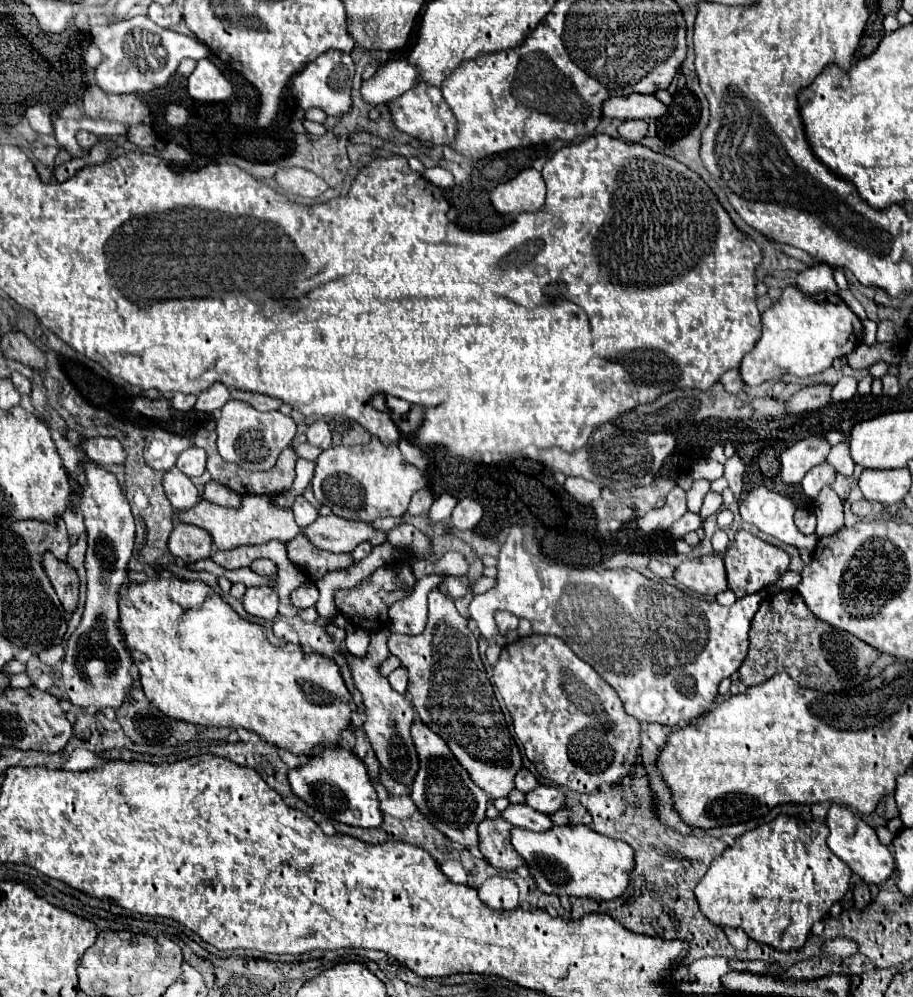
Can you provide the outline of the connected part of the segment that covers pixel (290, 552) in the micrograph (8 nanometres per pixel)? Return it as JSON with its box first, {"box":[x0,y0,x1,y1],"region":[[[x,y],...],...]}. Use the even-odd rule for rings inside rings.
{"box":[287,538,351,580],"region":[[[293,538],[287,542],[287,556],[311,580],[323,578],[331,570],[345,570],[351,566],[351,554],[331,554],[319,550],[307,538]]]}

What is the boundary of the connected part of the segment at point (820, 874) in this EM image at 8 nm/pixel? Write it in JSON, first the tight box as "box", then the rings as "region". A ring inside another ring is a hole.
{"box":[695,815,851,952],"region":[[[779,815],[775,820],[745,832],[735,840],[733,846],[729,846],[713,860],[711,868],[697,884],[695,898],[699,910],[713,924],[741,928],[749,938],[761,944],[769,944],[775,950],[787,952],[801,948],[807,940],[807,934],[811,932],[811,926],[821,920],[829,908],[849,890],[851,868],[827,848],[825,840],[827,826],[824,822],[805,823],[788,815]]]}

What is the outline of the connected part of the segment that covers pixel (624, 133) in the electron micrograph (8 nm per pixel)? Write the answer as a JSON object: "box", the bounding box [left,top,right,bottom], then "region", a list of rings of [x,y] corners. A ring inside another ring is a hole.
{"box":[619,120,647,142],"region":[[[625,120],[619,126],[619,136],[627,142],[639,142],[647,132],[647,124],[643,120]]]}

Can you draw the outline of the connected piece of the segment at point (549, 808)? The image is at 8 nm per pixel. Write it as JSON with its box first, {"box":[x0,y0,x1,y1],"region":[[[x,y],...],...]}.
{"box":[525,786,565,814],"region":[[[537,786],[535,790],[531,790],[529,794],[525,794],[525,804],[531,806],[533,810],[539,810],[543,814],[553,814],[559,808],[563,808],[565,796],[563,792],[559,792],[555,786]]]}

